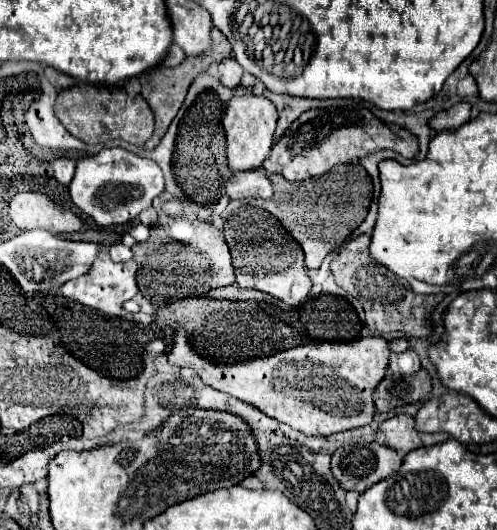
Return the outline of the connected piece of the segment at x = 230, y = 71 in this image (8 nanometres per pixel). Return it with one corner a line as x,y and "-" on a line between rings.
226,59
218,65
218,73
220,73
220,81
224,87
230,87
230,89
236,89
240,87
240,81
242,81
242,67
238,65
236,59

